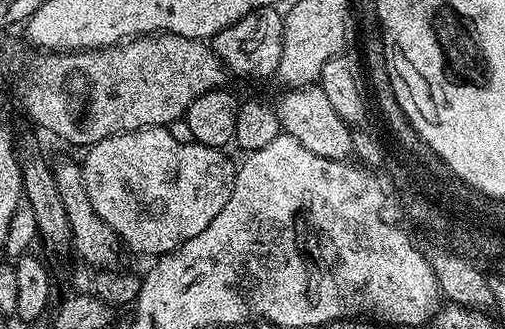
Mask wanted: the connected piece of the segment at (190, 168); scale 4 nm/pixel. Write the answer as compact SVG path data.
M152 127L100 139L100 143L85 150L86 161L81 162L84 187L88 187L88 199L92 199L96 215L116 231L125 248L127 245L134 253L147 253L151 259L170 253L200 235L200 231L220 215L234 186L236 165L225 157L222 149L197 143L181 145L170 132L166 127Z

